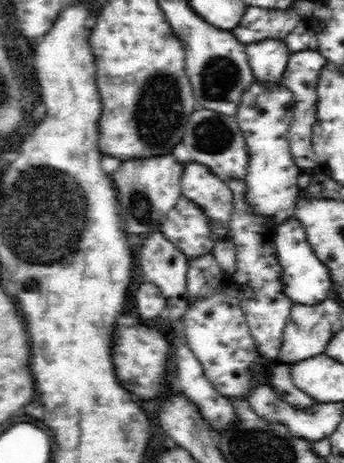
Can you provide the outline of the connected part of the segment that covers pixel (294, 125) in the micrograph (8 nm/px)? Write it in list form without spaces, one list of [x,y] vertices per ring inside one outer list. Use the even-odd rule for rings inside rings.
[[[307,49],[291,54],[286,70],[283,72],[283,84],[294,93],[294,115],[288,128],[290,152],[300,170],[307,171],[308,174],[311,174],[311,170],[319,170],[312,147],[312,128],[318,106],[316,81],[319,80],[320,70],[328,63],[318,50]]]

